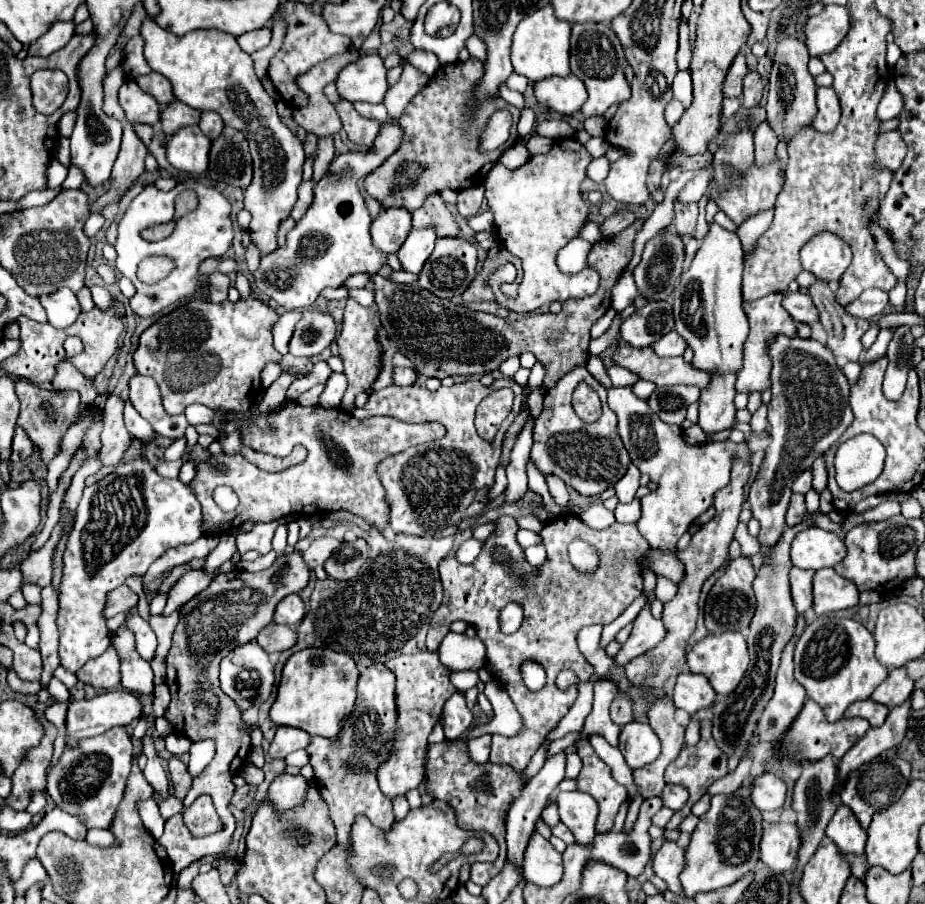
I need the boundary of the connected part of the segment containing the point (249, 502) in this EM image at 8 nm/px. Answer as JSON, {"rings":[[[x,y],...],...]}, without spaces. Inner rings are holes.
{"rings":[[[290,403],[284,409],[280,409],[276,415],[262,415],[258,417],[258,421],[264,419],[266,425],[260,425],[260,429],[256,427],[246,427],[242,431],[244,435],[244,445],[248,445],[254,451],[260,453],[270,453],[270,455],[288,455],[296,445],[304,445],[308,455],[302,463],[288,467],[286,471],[280,473],[268,473],[258,469],[254,463],[246,461],[242,455],[218,455],[214,457],[210,463],[200,463],[198,465],[198,475],[196,479],[190,483],[198,501],[202,503],[202,515],[204,515],[204,531],[208,533],[226,533],[226,529],[230,527],[238,527],[244,521],[254,521],[254,523],[266,523],[266,521],[278,521],[284,515],[314,515],[318,513],[326,513],[326,511],[334,511],[334,509],[346,509],[358,517],[362,517],[364,521],[368,521],[370,525],[374,525],[376,529],[384,529],[388,523],[388,501],[386,501],[386,491],[376,475],[376,467],[382,459],[390,457],[414,447],[414,445],[422,445],[428,441],[436,441],[442,439],[446,435],[444,425],[440,423],[420,423],[420,425],[412,425],[412,423],[404,423],[400,419],[394,417],[370,417],[370,419],[356,419],[352,417],[348,411],[344,409],[322,409],[322,407],[302,407],[298,403]],[[216,461],[222,463],[226,467],[224,473],[216,473]],[[220,485],[228,485],[234,489],[234,493],[240,497],[240,505],[234,511],[222,511],[214,499],[212,499],[212,491]]]}

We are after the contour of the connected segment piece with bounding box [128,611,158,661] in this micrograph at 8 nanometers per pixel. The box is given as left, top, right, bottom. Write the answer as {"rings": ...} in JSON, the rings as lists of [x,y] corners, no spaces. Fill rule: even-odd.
{"rings":[[[130,611],[128,613],[128,627],[136,635],[136,649],[138,649],[140,657],[146,661],[152,661],[158,643],[156,643],[156,635],[154,635],[150,623],[144,621],[136,611]]]}

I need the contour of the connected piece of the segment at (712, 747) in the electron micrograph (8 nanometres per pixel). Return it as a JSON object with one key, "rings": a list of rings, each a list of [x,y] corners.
{"rings":[[[700,721],[700,741],[694,747],[684,747],[680,751],[680,755],[668,765],[666,769],[666,783],[668,785],[682,785],[688,791],[688,801],[686,805],[676,811],[672,815],[672,819],[668,821],[666,829],[678,829],[678,825],[682,823],[682,819],[686,815],[690,815],[692,805],[706,793],[706,789],[720,777],[726,775],[726,763],[728,763],[728,755],[722,753],[722,749],[716,745],[716,741],[712,739],[712,721]]]}

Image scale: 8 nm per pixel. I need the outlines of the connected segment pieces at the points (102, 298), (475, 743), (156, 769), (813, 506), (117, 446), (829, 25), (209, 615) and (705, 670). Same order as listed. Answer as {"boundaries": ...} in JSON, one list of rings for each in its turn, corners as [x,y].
{"boundaries":[[[[92,287],[90,291],[92,291],[94,303],[96,303],[96,307],[98,307],[100,311],[108,311],[108,309],[112,307],[112,297],[110,297],[110,293],[108,293],[106,289],[102,289],[102,287]]],[[[480,735],[468,741],[468,755],[474,763],[482,765],[488,761],[490,755],[490,735]]],[[[148,729],[148,733],[144,735],[142,743],[144,743],[144,755],[148,757],[148,763],[146,763],[146,767],[144,767],[142,773],[144,773],[144,779],[152,785],[154,793],[160,793],[160,797],[156,799],[156,803],[160,805],[160,803],[166,801],[166,797],[170,795],[170,785],[168,785],[166,771],[162,769],[160,759],[158,759],[158,755],[156,755],[156,751],[154,751],[154,743],[152,743],[152,737],[150,737],[150,729]]],[[[813,487],[805,494],[805,504],[808,513],[815,513],[820,508],[820,496]]],[[[116,395],[106,397],[104,407],[104,429],[102,429],[102,449],[100,449],[100,461],[106,467],[114,467],[120,463],[124,451],[130,445],[130,433],[126,431],[124,419],[124,401]]],[[[826,5],[806,23],[806,47],[812,57],[834,51],[850,29],[848,9],[842,5]]],[[[290,553],[278,557],[270,569],[264,569],[260,573],[246,573],[234,569],[228,575],[218,575],[202,593],[192,597],[180,611],[180,621],[174,631],[174,643],[168,653],[166,685],[170,687],[172,701],[164,717],[168,717],[170,721],[174,721],[176,717],[178,723],[182,725],[182,729],[178,727],[178,733],[186,735],[190,741],[200,741],[200,739],[216,741],[214,759],[198,777],[194,777],[183,804],[190,806],[191,802],[200,795],[210,795],[224,823],[224,829],[214,835],[194,837],[186,829],[182,815],[170,817],[166,821],[164,833],[158,839],[158,843],[166,849],[168,859],[172,861],[176,873],[180,873],[192,861],[196,861],[196,857],[200,859],[206,855],[222,853],[230,845],[236,827],[234,815],[228,811],[234,793],[232,777],[240,769],[240,765],[244,763],[250,751],[250,737],[238,729],[242,721],[240,709],[236,709],[236,703],[220,689],[218,683],[220,659],[226,657],[234,647],[254,641],[256,635],[268,623],[272,623],[278,601],[290,593],[300,593],[308,585],[308,579],[310,579],[310,569],[306,567],[304,559],[298,553]]],[[[720,633],[720,635],[708,635],[702,641],[698,641],[690,653],[688,653],[688,667],[692,673],[704,675],[714,691],[722,697],[732,693],[738,683],[742,681],[746,669],[748,669],[748,649],[746,649],[746,639],[740,633]]]]}

